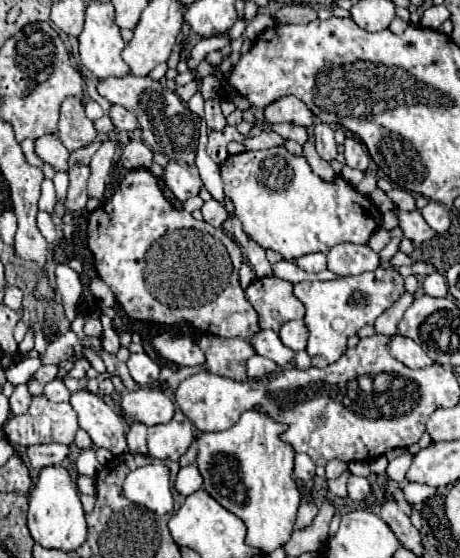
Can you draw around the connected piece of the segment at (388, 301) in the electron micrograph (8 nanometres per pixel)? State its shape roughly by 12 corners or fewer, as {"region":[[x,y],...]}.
{"region":[[396,271],[296,283],[314,367],[404,291]]}

